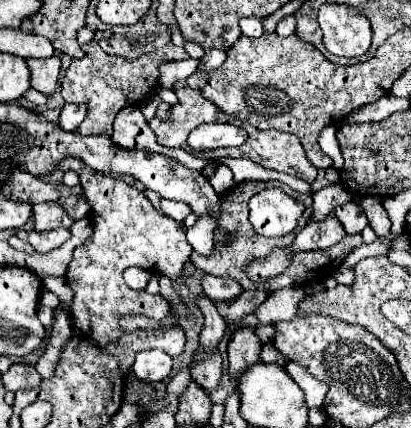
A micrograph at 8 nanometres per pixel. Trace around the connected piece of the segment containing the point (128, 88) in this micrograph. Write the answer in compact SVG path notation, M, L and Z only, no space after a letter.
M97 40L85 44L83 50L87 56L83 60L71 62L71 66L63 78L63 84L61 84L61 94L63 94L65 102L89 104L89 116L83 120L81 128L77 130L81 136L91 136L91 134L111 136L113 134L113 120L121 108L133 104L135 100L143 100L151 92L157 92L157 78L159 78L157 68L161 62L189 58L181 46L175 46L171 42L165 44L163 48L155 48L151 52L145 52L133 60L105 54L99 48Z

